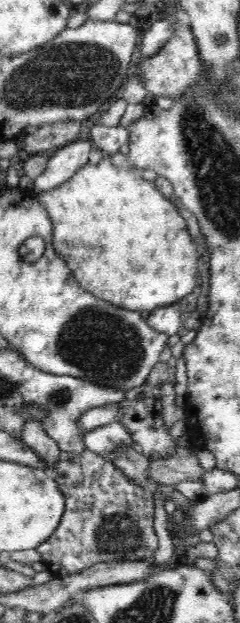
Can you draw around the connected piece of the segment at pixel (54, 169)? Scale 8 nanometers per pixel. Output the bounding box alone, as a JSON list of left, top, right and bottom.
[40,140,92,191]

